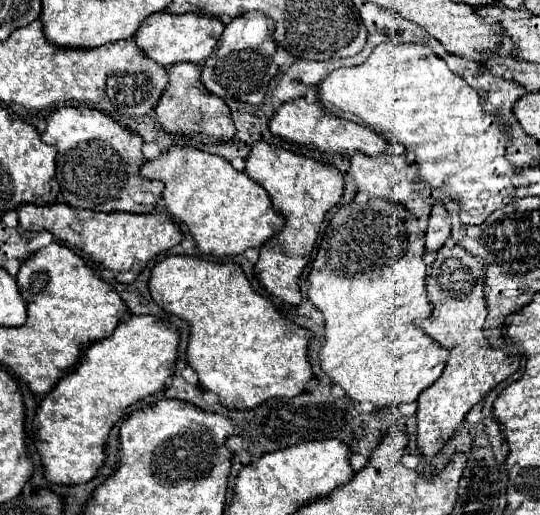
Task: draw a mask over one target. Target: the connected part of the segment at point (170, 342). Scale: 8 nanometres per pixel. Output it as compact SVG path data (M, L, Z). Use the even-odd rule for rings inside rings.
M131 316L107 340L91 344L79 364L43 398L34 418L35 446L53 484L89 482L105 464L105 444L125 408L167 386L177 362L179 334L155 316Z

